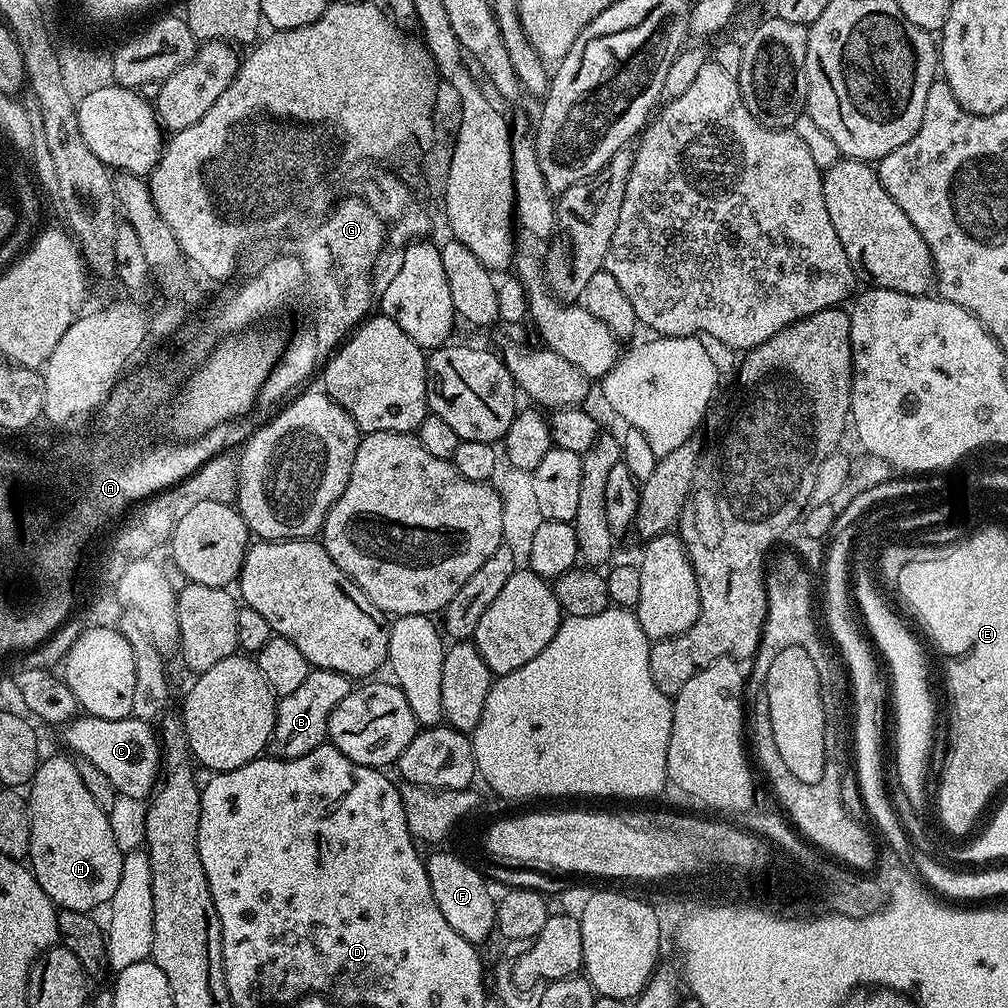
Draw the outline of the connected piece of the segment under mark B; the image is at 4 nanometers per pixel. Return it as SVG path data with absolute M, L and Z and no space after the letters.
M312 668L308 677L299 684L298 690L294 690L294 694L279 697L270 745L271 755L282 760L293 760L302 758L302 754L310 754L310 750L325 743L328 740L330 714L334 706L338 706L338 702L342 702L342 698L352 692L353 687L353 681L340 672Z

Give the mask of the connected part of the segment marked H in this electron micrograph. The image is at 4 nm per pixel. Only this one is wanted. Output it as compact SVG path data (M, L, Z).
M52 756L49 760L48 757L41 759L36 765L36 773L32 775L27 785L30 850L26 860L38 886L42 886L42 890L51 898L57 909L91 913L99 904L107 905L112 899L112 895L118 888L119 875L122 874L125 853L120 850L118 842L115 841L108 821L108 813L102 810L102 806L98 806L98 802L94 802L90 790L86 790L86 785L82 782L82 774L78 774L76 769L75 759L64 756Z

